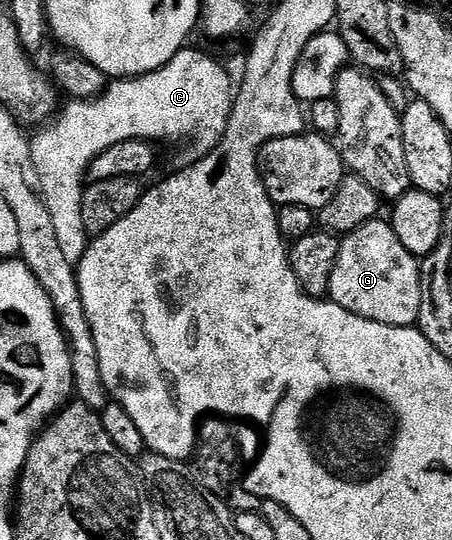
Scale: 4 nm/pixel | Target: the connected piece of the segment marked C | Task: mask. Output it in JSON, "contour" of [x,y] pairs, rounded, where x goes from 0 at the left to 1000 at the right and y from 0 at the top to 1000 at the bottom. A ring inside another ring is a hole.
{"contour":[[[416,83],[345,131],[294,146],[241,152],[237,165],[215,183],[144,189],[144,198],[139,193],[137,204],[122,215],[119,224],[108,226],[95,239],[82,241],[88,244],[82,250],[73,248],[69,261],[75,320],[84,320],[88,363],[102,372],[102,387],[111,387],[111,411],[119,415],[119,433],[128,437],[128,454],[146,483],[164,491],[175,489],[186,474],[186,463],[197,454],[199,439],[186,430],[177,389],[195,307],[228,278],[243,276],[246,270],[270,261],[365,257],[372,265],[416,265],[407,272],[409,296],[416,302],[436,302],[480,272],[487,256],[500,246],[513,215],[515,181],[518,146],[513,154],[502,128],[491,119],[476,117],[456,96],[431,94],[425,83]]]}

